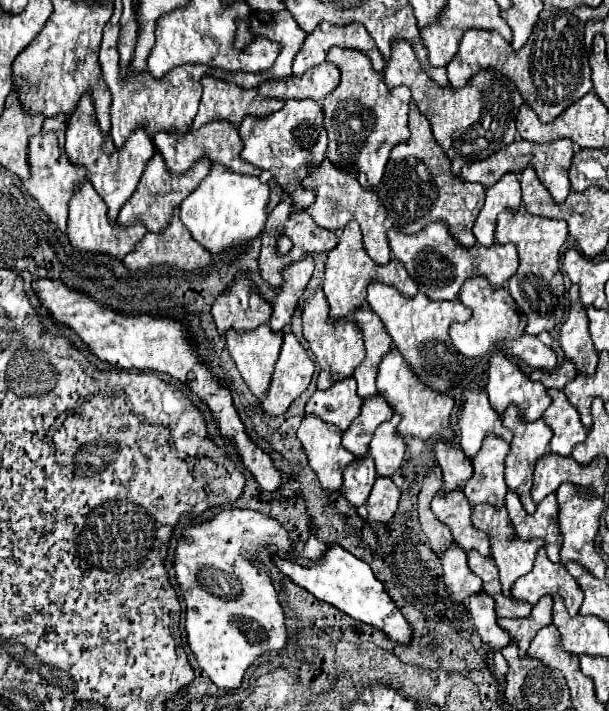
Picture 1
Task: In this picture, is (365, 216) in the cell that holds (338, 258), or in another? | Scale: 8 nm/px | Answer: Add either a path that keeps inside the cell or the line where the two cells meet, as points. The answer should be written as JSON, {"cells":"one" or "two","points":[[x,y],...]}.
{"cells":"two","points":[[342,231],[351,221],[358,222],[362,231],[364,250],[372,257],[372,260],[376,264],[386,265],[391,259]]}

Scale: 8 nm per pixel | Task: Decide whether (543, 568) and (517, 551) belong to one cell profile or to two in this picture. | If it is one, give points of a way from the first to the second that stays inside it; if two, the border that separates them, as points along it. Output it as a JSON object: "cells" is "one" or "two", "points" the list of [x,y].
{"cells":"two","points":[[512,597],[511,589],[514,582],[520,576],[525,576],[532,571],[538,550],[543,547]]}

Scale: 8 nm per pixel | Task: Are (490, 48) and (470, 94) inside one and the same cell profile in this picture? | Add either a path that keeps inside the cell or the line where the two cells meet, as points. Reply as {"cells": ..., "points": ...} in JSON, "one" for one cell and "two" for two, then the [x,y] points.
{"cells":"two","points":[[449,85],[453,89],[463,88],[476,74],[486,70],[493,70],[502,73],[502,76],[508,77],[508,80],[521,93],[524,105]]}

